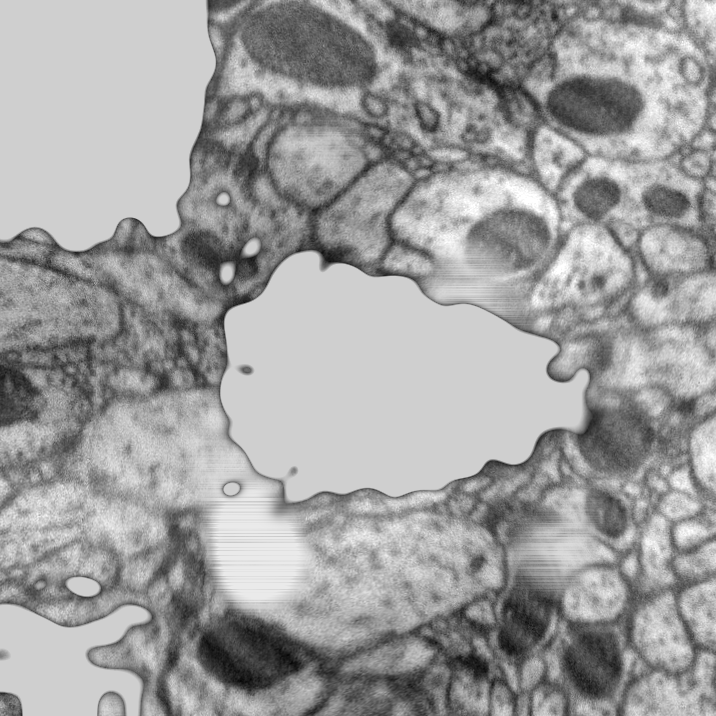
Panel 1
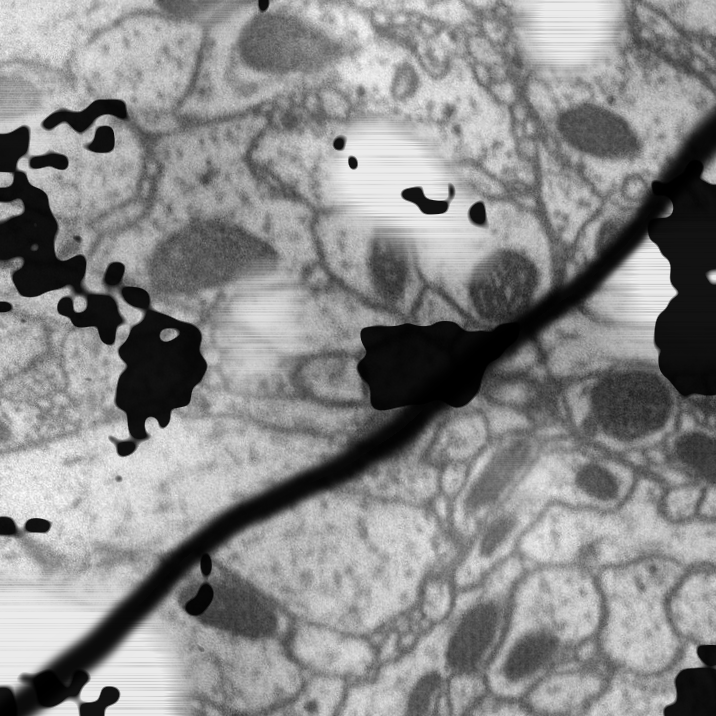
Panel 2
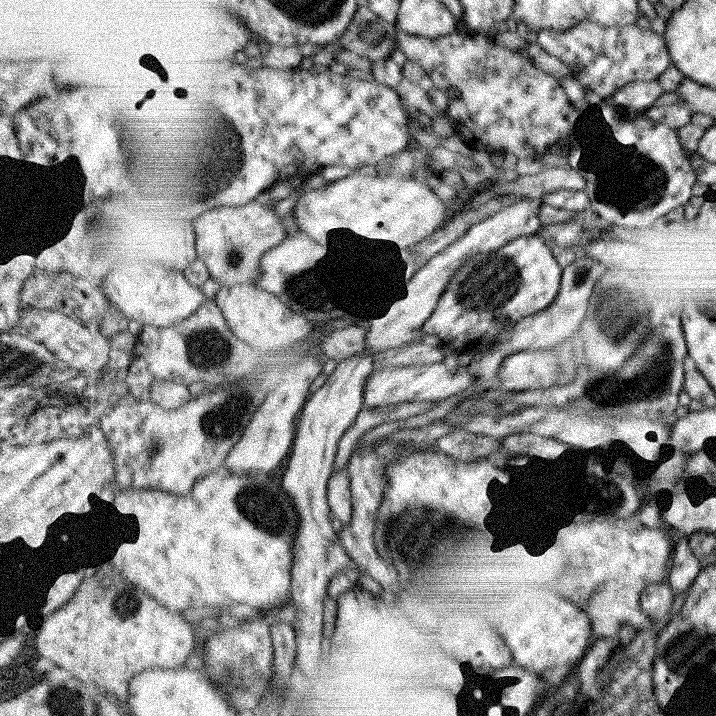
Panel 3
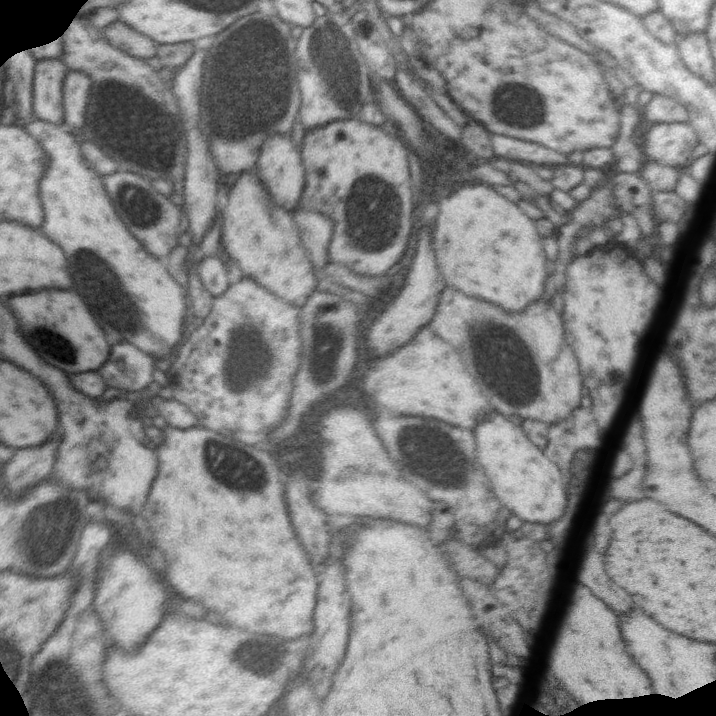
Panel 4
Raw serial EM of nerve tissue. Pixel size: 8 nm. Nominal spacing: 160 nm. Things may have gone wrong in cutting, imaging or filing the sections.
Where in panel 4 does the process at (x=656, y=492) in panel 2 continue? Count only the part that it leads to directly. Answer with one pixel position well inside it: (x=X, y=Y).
(x=130, y=294)

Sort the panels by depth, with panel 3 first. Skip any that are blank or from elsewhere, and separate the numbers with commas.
3, 4, 2, 1

